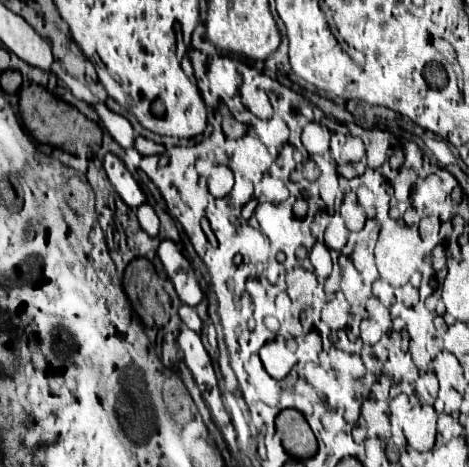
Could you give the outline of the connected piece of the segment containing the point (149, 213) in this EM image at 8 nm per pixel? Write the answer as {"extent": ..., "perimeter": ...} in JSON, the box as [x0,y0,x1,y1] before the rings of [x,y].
{"extent":[137,203,159,237],"perimeter":[[[147,203],[141,205],[141,209],[137,209],[137,217],[139,217],[143,231],[147,231],[151,237],[155,237],[159,233],[159,217],[151,205],[147,205]]]}

